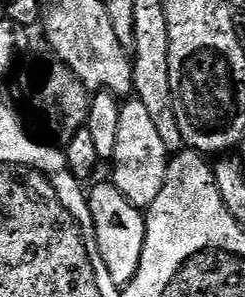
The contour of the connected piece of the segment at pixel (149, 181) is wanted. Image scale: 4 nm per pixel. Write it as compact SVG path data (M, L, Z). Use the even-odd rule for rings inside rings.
M136 99L126 100L119 111L119 136L111 162L111 184L137 209L148 210L149 205L155 203L159 191L163 191L170 156L167 147L163 147L163 139L147 107L143 107L143 103Z

